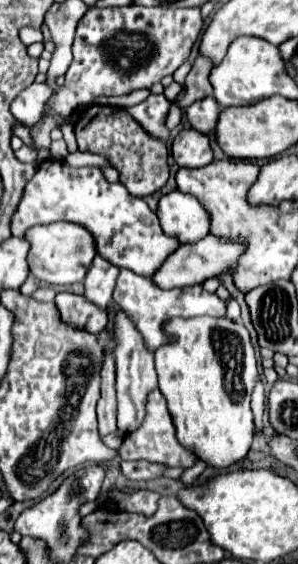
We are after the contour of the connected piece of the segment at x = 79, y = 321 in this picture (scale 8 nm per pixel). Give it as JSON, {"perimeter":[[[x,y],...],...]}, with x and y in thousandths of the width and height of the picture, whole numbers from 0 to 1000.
{"perimeter":[[[191,520],[185,541],[205,555],[211,573],[225,573],[225,576],[245,576],[258,583],[279,583],[279,587],[319,590],[319,594],[352,583],[359,551],[305,541],[279,523]]]}

